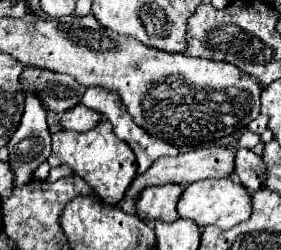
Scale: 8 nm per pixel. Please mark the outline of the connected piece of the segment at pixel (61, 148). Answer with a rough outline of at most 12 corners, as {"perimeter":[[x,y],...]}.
{"perimeter":[[109,121],[57,131],[51,167],[69,165],[107,205],[137,175]]}

